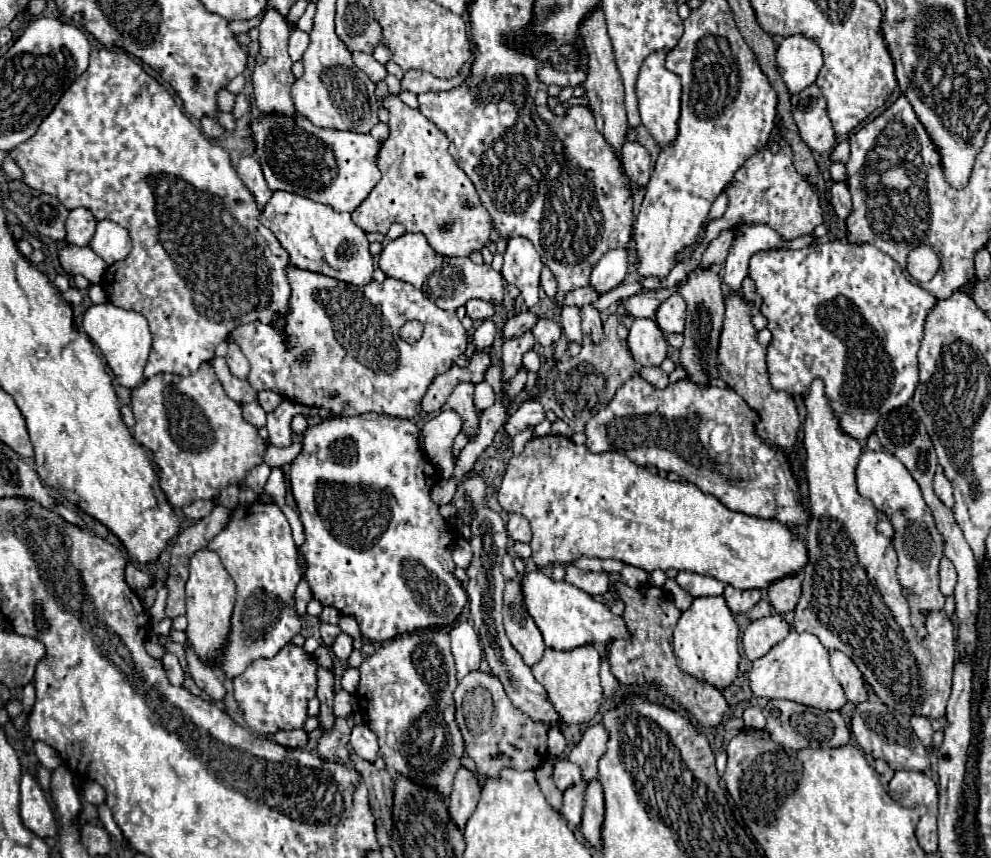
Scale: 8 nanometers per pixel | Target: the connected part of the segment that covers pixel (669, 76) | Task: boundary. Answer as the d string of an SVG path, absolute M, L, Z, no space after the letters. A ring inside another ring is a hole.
M658 49L652 55L648 55L640 67L638 83L636 83L636 95L638 95L638 107L640 107L640 117L646 129L652 133L652 137L658 141L658 145L666 145L676 137L678 131L678 117L680 117L680 95L682 95L682 85L678 75L666 69L666 57L668 49Z

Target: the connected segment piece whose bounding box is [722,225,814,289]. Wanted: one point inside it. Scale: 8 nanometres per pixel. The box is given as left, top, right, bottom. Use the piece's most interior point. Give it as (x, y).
(748, 239)

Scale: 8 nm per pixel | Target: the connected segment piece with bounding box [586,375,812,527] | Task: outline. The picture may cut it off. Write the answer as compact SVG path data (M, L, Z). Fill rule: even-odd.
M634 375L616 391L614 399L606 407L602 407L586 423L586 437L588 437L586 447L592 453L606 453L606 451L624 453L628 459L632 459L640 467L654 465L656 469L662 469L662 471L674 471L680 477L684 477L686 481L694 483L700 491L714 495L718 501L722 501L732 511L740 511L740 513L754 515L760 519L778 519L780 523L790 525L790 527L806 527L812 519L810 511L804 509L800 497L786 493L786 489L782 487L782 481L778 479L778 475L786 475L786 483L790 483L792 489L796 487L794 485L796 479L794 479L794 473L790 469L790 461L788 461L786 451L778 445L764 443L766 457L758 457L760 455L760 439L762 439L756 433L758 417L760 415L756 411L752 411L748 407L748 403L732 389L704 387L704 385L692 383L688 377L680 379L676 383L670 383L664 389L656 389L640 375ZM716 425L728 425L732 431L734 441L732 441L730 449L724 453L716 453L710 447L710 431Z

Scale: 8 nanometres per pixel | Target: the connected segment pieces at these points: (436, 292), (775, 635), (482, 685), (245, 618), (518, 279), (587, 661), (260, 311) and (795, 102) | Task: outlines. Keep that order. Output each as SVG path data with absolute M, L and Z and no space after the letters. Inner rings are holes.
M406 233L394 241L390 241L384 251L380 253L378 267L384 275L412 283L418 291L422 291L434 305L440 309L456 311L468 299L482 299L492 305L498 305L504 295L502 275L494 271L490 265L474 265L468 257L466 259L446 259L428 245L422 233Z
M770 615L766 619L752 621L742 635L744 655L750 661L764 657L778 641L782 641L790 631L790 625L780 615Z
M482 671L468 673L454 691L456 723L464 737L464 749L474 759L476 771L494 777L502 767L514 767L518 771L536 769L548 759L546 751L546 727L526 719L504 693L502 683L496 677Z
M254 501L252 505L238 505L230 515L228 525L206 545L206 549L218 553L238 589L230 645L220 665L222 673L228 679L234 679L254 659L274 657L300 633L300 619L294 611L294 591L302 579L302 569L296 561L298 551L288 519L276 503Z
M512 237L504 253L502 275L508 283L520 289L528 309L532 309L538 303L540 269L542 261L540 255L534 251L534 245L524 237Z
M582 645L570 651L556 651L546 649L540 663L532 667L536 681L546 689L548 699L552 701L554 709L566 723L588 723L598 713L602 703L602 687L600 687L600 655L594 645Z
M94 49L90 55L90 65L84 71L84 75L80 75L70 85L70 89L60 97L60 101L56 103L52 113L38 127L36 135L30 137L26 143L14 147L8 153L8 157L12 157L16 161L16 165L22 169L22 173L24 173L22 183L26 183L28 187L58 197L58 201L68 211L72 211L76 207L86 207L94 215L96 221L102 221L102 217L104 217L104 219L110 219L110 221L122 225L124 229L128 229L130 239L132 239L132 251L124 261L118 261L106 269L100 285L112 305L128 309L128 311L138 311L150 323L150 333L152 333L154 345L150 351L148 365L144 369L144 379L150 379L158 373L192 375L204 361L210 361L214 357L214 347L220 341L224 341L230 335L230 331L236 329L238 325L246 325L246 323L254 323L254 321L262 321L262 323L270 325L274 321L276 327L280 329L280 333L286 331L286 315L290 313L290 293L292 293L290 281L288 281L288 267L290 267L288 251L278 243L274 233L260 223L260 207L256 205L254 195L250 195L246 185L238 179L238 175L230 163L230 155L220 145L214 145L206 137L202 137L200 129L190 123L190 119L180 111L180 107L176 107L172 95L156 79L152 79L136 61L132 61L126 53L112 53L106 49Z
M816 83L792 95L792 113L802 141L812 151L824 153L836 147L836 133L826 113L826 99Z

